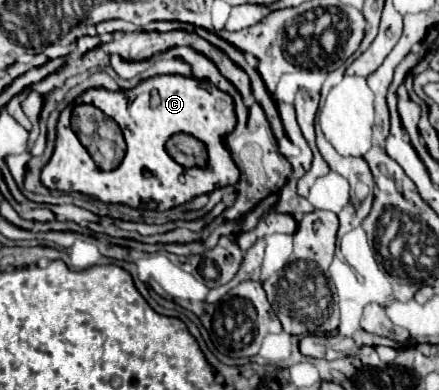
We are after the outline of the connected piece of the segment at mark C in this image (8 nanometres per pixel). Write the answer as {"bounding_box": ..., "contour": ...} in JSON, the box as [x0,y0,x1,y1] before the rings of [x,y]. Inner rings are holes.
{"bounding_box":[41,75,239,211],"contour":[[[157,75],[141,81],[131,91],[113,93],[107,89],[89,89],[75,101],[75,104],[82,103],[101,107],[105,115],[117,121],[127,139],[127,155],[123,163],[113,171],[97,169],[88,151],[71,129],[70,120],[74,108],[71,104],[59,116],[55,151],[41,171],[41,181],[49,189],[67,193],[77,191],[103,203],[121,203],[133,209],[143,209],[149,201],[153,201],[157,209],[167,211],[199,195],[209,195],[219,187],[235,185],[239,181],[239,169],[225,145],[227,135],[235,129],[237,123],[235,105],[233,99],[227,93],[219,91],[211,81],[199,81],[195,77],[183,75]],[[177,133],[193,135],[195,139],[201,139],[205,143],[209,151],[207,169],[185,169],[169,157],[165,143]]]}

